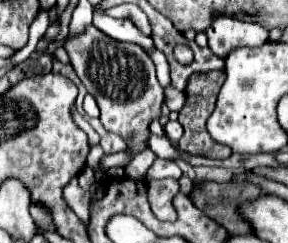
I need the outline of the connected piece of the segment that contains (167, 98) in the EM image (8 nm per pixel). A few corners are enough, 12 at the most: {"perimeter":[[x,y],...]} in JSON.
{"perimeter":[[172,85],[164,89],[164,103],[170,111],[180,111],[186,99]]}

